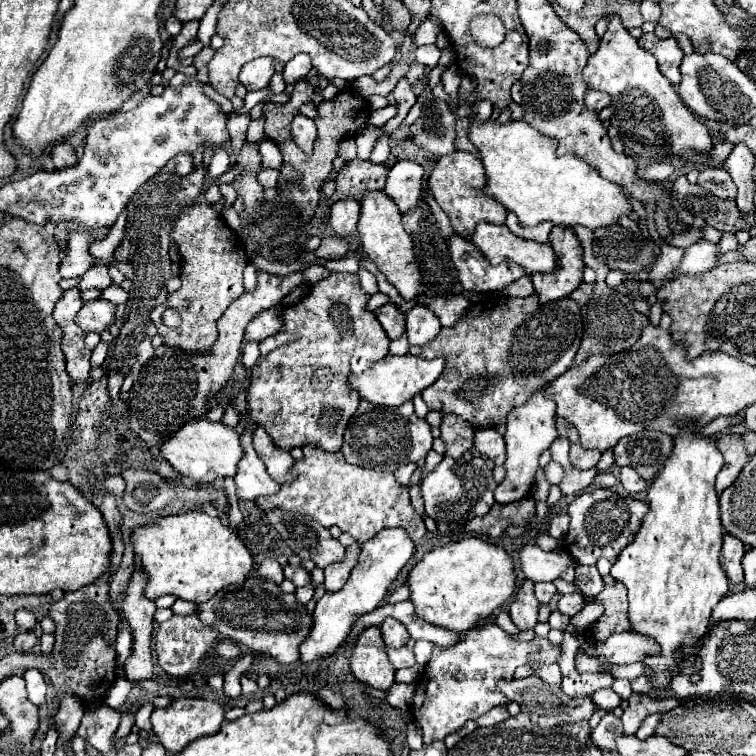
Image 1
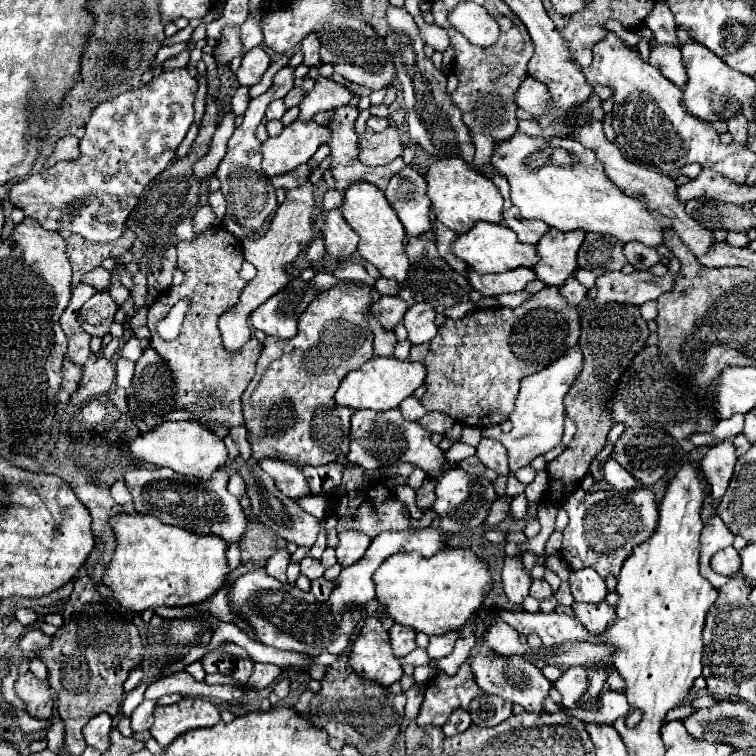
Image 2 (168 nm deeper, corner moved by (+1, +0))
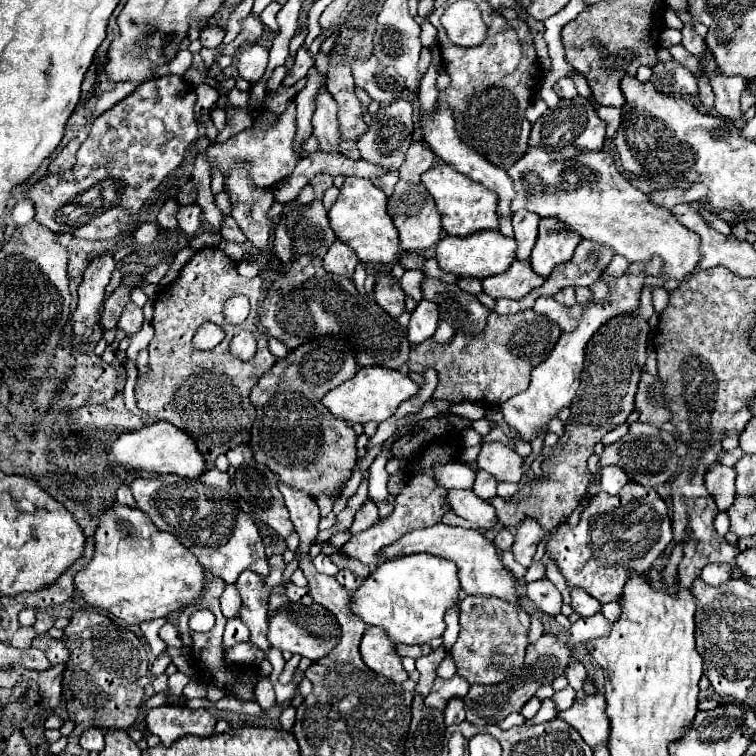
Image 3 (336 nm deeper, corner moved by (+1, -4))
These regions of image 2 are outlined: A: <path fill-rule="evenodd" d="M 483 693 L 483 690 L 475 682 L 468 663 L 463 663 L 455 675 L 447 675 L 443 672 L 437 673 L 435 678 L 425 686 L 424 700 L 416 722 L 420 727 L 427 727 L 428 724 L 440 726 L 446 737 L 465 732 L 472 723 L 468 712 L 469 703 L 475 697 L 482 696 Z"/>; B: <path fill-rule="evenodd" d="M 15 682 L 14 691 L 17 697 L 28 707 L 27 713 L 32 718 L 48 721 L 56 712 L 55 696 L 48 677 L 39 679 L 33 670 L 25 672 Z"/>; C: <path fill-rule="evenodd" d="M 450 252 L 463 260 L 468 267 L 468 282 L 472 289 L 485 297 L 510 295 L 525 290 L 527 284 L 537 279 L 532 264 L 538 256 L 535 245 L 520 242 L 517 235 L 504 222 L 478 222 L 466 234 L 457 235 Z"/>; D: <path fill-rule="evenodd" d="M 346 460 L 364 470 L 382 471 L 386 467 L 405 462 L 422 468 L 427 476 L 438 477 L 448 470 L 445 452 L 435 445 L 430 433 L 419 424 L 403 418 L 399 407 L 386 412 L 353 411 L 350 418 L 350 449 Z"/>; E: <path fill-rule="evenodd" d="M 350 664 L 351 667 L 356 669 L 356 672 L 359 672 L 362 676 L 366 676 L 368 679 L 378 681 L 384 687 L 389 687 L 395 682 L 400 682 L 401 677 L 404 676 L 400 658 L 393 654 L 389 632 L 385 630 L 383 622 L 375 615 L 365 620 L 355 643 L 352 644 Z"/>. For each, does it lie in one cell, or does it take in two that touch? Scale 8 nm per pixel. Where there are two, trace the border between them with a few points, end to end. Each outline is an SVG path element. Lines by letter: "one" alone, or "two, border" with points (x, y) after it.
A: two, border (467, 710), (461, 706), (457, 707), (442, 726)
B: one
C: two, border (531, 267), (521, 265), (506, 271), (490, 273), (478, 273), (470, 268), (468, 269)
D: one
E: one

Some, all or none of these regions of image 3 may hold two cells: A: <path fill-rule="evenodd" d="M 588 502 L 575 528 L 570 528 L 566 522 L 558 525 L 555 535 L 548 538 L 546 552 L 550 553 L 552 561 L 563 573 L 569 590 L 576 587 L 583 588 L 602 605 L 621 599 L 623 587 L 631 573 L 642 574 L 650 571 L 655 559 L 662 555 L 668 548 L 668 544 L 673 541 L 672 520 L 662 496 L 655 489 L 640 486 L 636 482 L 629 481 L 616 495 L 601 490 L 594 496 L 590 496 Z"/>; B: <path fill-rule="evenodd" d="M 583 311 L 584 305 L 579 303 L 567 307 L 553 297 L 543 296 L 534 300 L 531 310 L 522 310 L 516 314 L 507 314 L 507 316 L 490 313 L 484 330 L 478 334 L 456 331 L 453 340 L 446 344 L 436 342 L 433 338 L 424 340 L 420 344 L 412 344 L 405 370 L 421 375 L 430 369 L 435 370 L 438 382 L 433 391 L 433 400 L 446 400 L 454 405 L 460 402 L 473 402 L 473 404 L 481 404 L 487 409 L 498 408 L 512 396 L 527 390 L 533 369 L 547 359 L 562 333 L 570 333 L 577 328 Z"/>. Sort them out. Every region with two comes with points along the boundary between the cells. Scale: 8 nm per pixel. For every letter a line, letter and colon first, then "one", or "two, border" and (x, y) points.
A: one
B: two, border (531, 309), (546, 315), (562, 332)

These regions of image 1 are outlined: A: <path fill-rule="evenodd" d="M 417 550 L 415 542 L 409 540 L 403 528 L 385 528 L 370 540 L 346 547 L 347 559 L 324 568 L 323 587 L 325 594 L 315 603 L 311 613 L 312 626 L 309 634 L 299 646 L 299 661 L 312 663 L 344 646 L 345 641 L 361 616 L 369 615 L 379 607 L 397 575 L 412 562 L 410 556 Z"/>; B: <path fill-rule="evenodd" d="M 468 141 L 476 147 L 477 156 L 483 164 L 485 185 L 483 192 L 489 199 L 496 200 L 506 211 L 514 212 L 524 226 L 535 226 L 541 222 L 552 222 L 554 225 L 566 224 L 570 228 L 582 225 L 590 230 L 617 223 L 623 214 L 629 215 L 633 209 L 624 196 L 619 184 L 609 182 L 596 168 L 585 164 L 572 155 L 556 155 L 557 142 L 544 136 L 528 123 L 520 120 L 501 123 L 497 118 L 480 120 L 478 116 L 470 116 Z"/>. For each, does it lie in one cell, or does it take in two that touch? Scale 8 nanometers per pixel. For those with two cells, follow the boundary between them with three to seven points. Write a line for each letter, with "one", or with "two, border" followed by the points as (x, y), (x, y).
A: two, border (360, 544), (357, 560), (345, 582), (336, 591), (325, 593)
B: one

